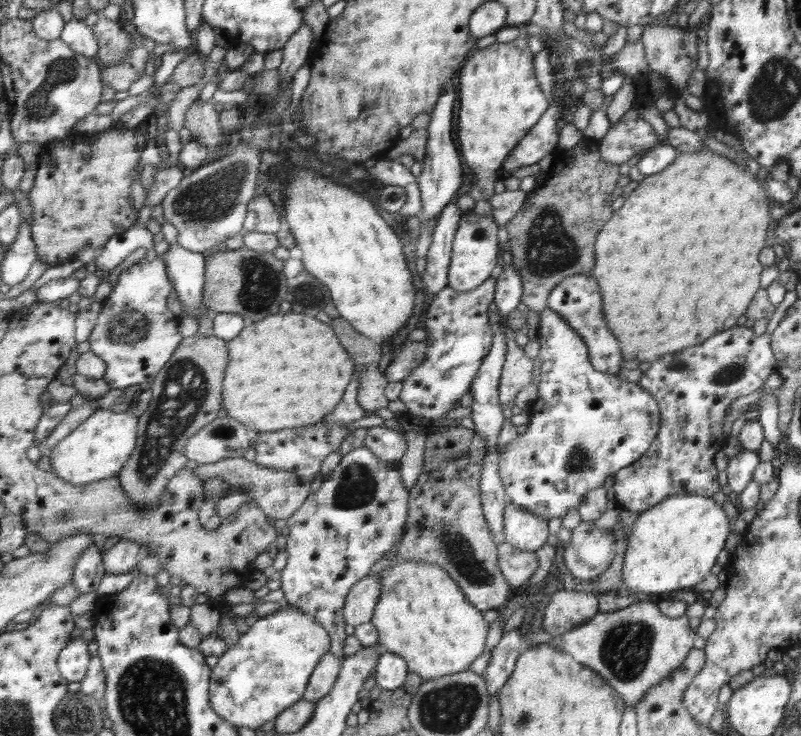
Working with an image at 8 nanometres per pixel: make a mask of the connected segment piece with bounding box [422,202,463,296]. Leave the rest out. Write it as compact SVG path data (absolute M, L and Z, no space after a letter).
M457 203L446 206L432 233L432 243L427 253L427 265L422 276L428 296L434 296L447 284L447 274L451 261L451 246L463 212Z

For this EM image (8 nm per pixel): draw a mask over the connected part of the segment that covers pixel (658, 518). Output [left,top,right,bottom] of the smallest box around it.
[623,494,728,595]

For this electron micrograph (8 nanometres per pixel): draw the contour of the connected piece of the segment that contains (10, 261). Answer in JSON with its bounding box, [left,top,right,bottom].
[2,221,39,286]

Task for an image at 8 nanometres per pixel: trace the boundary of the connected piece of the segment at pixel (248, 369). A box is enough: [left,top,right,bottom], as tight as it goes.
[225,312,354,433]

